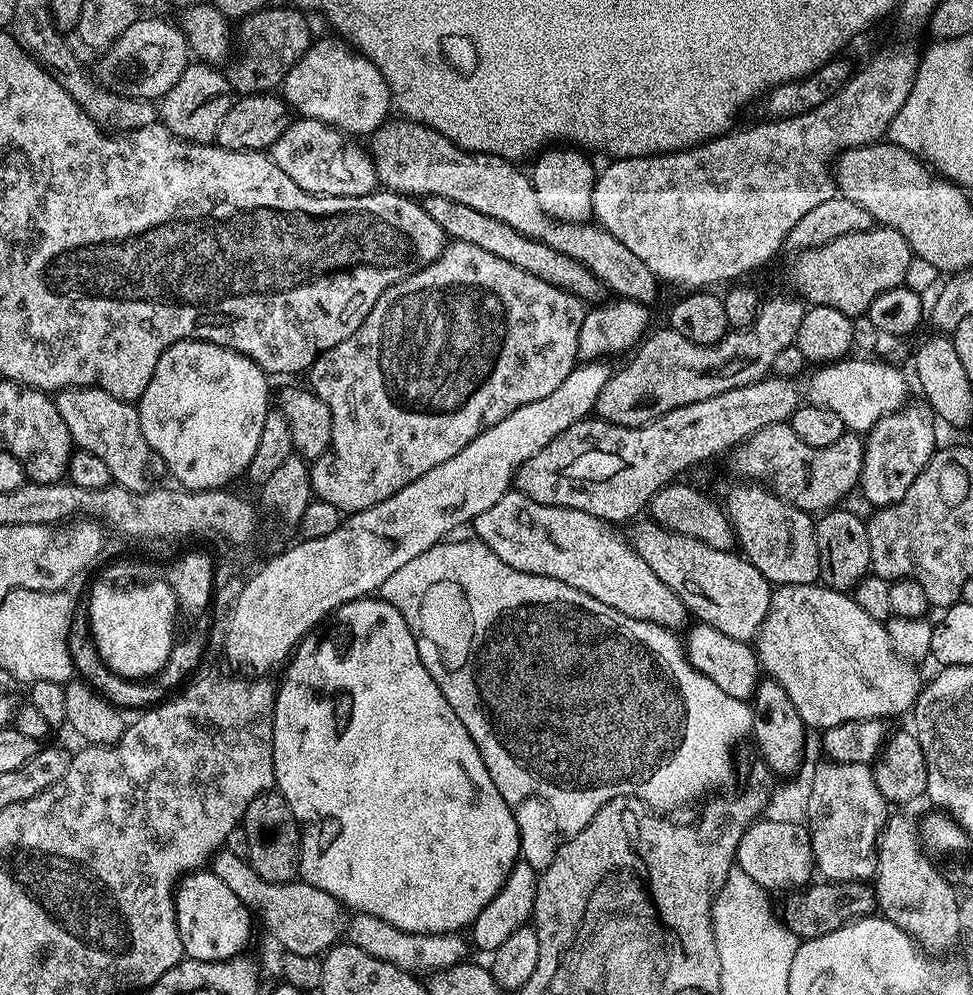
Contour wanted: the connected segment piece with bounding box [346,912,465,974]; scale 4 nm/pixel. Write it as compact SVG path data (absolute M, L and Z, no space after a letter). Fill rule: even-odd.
M355 913L353 920L346 924L347 943L358 946L358 950L366 950L370 958L378 958L382 962L390 962L390 966L398 966L403 972L413 974L431 974L441 972L450 966L461 963L464 956L463 935L455 932L442 934L414 934L398 930L398 926L390 926L390 922L382 922L374 914Z

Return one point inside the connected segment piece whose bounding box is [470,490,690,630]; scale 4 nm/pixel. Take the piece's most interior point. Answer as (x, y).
(571, 546)

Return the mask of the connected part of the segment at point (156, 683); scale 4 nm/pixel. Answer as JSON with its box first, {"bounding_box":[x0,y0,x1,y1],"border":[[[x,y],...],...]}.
{"bounding_box":[66,615,208,710],"border":[[[73,615],[70,630],[66,634],[66,646],[70,650],[72,671],[84,683],[89,684],[99,696],[106,698],[116,708],[121,710],[155,708],[156,705],[169,699],[193,675],[191,672],[199,666],[200,659],[203,658],[204,651],[208,648],[208,624],[206,621],[207,619],[204,618],[193,619],[191,621],[192,629],[181,640],[179,637],[173,643],[170,654],[166,658],[166,664],[152,676],[143,676],[142,679],[135,680],[134,678],[126,678],[122,674],[114,674],[114,670],[110,670],[110,666],[106,666],[106,662],[102,662],[92,641],[92,627],[88,624],[87,615]]]}

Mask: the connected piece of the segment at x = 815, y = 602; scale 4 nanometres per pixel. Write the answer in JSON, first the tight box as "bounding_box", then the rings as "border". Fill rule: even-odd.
{"bounding_box":[754,582,922,730],"border":[[[820,582],[808,585],[782,585],[777,587],[773,591],[770,610],[762,622],[760,635],[755,641],[754,647],[756,649],[756,657],[760,660],[761,669],[771,679],[776,680],[778,686],[782,686],[782,690],[786,690],[786,694],[790,694],[790,702],[794,702],[794,710],[798,710],[802,722],[809,729],[818,728],[818,730],[825,730],[838,726],[840,723],[853,722],[855,719],[874,720],[877,718],[889,718],[888,716],[900,716],[903,712],[911,713],[915,709],[917,698],[920,697],[922,679],[920,680],[919,674],[916,673],[917,665],[903,660],[897,654],[888,637],[887,627],[881,621],[875,620],[869,614],[866,614],[862,606],[847,591],[827,588]]]}

